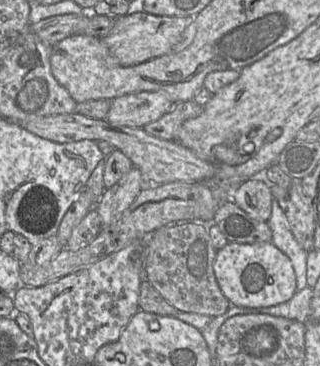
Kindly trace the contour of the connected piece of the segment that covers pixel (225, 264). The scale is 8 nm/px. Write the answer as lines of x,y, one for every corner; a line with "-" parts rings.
271,241
228,242
217,251
213,269
220,290
233,306
275,306
290,300
296,293
296,276
291,260

